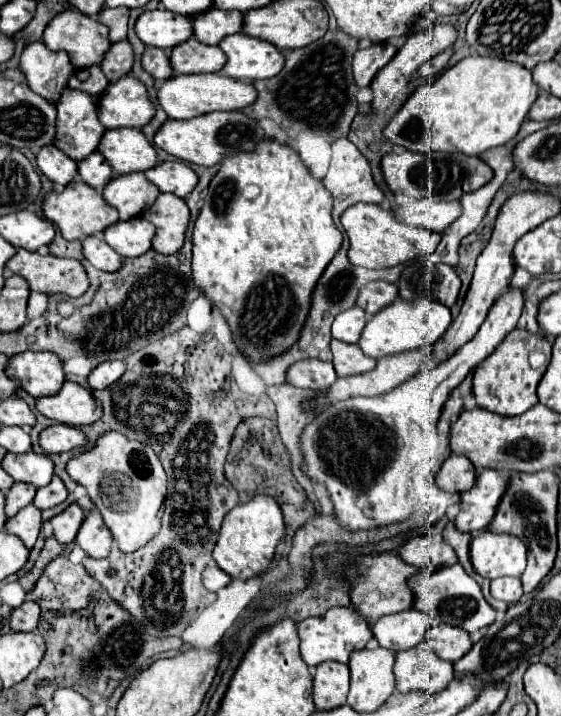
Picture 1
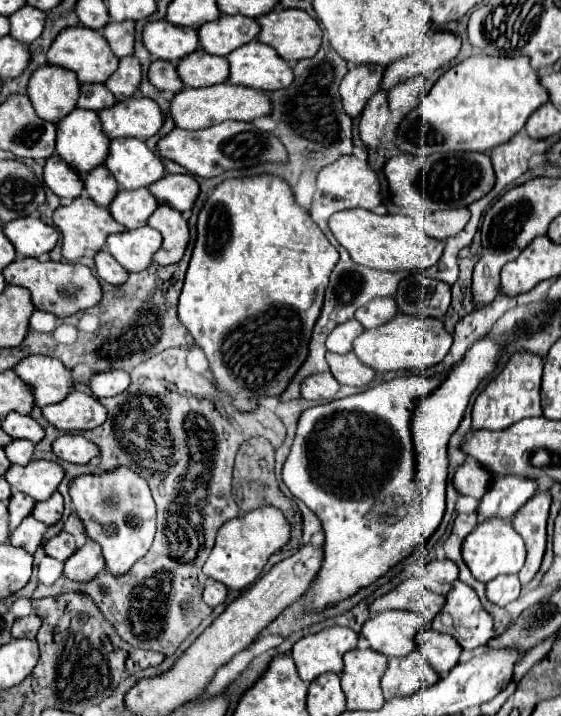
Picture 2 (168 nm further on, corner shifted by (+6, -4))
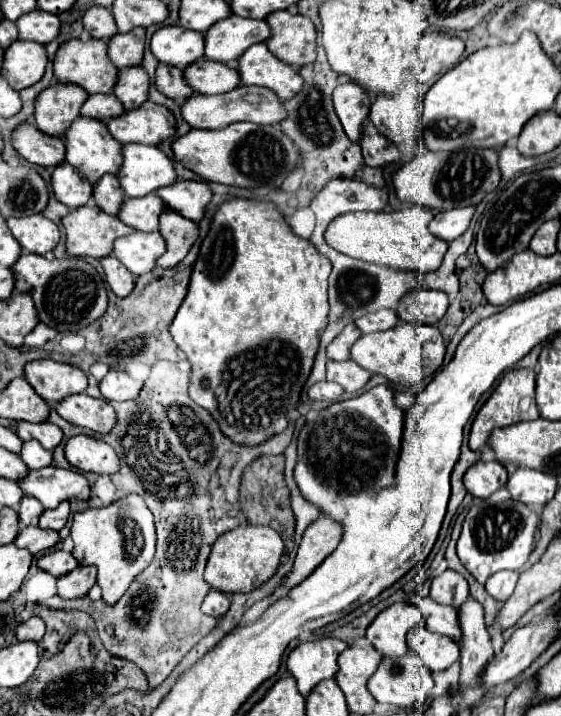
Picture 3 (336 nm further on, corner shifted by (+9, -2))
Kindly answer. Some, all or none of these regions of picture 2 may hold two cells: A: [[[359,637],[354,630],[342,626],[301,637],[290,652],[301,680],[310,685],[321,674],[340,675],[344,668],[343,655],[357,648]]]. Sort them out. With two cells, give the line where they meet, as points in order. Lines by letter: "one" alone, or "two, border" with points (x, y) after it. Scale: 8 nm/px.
A: one

